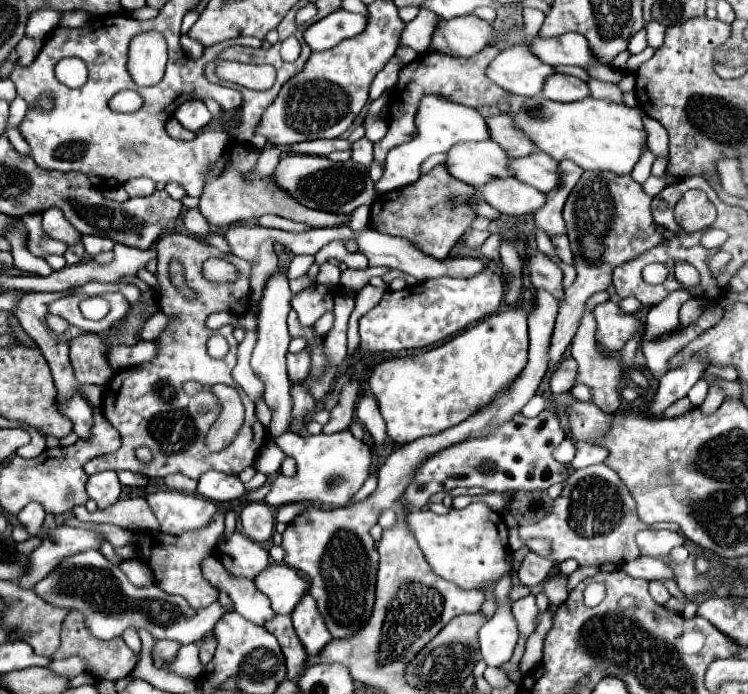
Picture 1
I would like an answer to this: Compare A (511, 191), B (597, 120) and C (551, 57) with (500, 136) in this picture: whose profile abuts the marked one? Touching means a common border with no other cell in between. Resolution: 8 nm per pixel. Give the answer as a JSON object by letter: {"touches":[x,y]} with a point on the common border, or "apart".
{"A":"apart","B":{"touches":[524,133]},"C":"apart"}

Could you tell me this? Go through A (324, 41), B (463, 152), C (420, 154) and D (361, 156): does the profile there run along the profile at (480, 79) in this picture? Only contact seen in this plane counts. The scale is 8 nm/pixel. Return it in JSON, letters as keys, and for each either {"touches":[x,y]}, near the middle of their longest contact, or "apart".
{"A":"apart","B":"apart","C":{"touches":[416,114]},"D":{"touches":[373,150]}}

